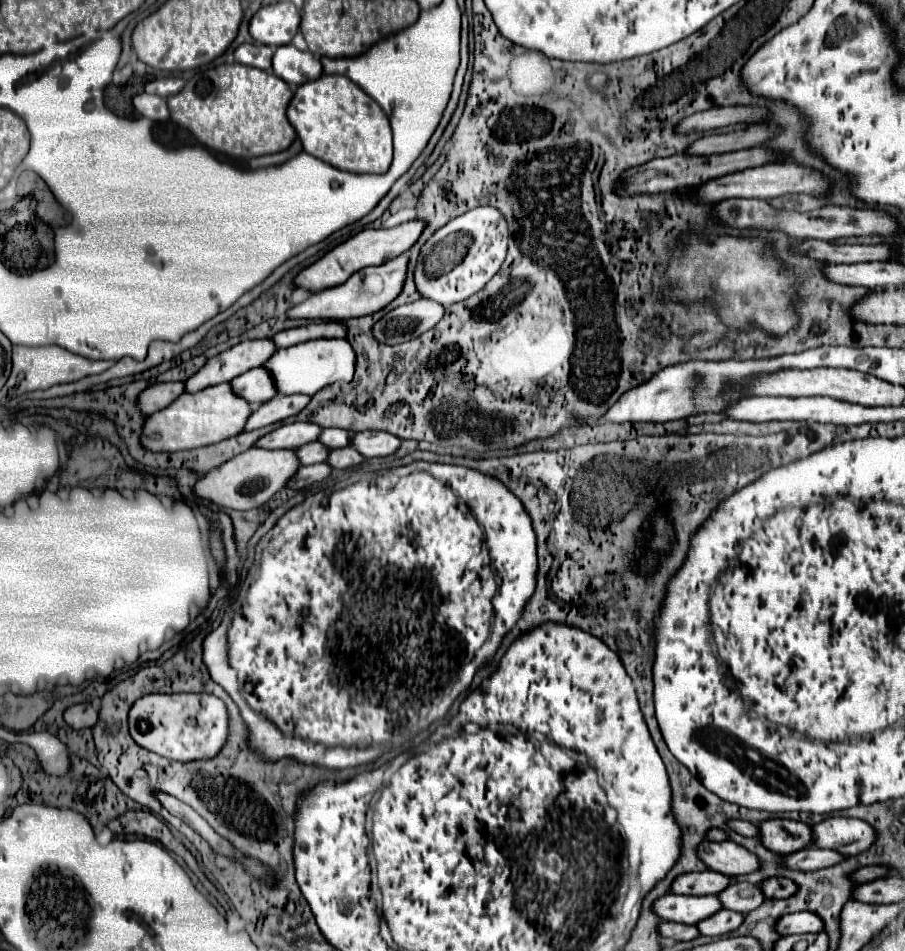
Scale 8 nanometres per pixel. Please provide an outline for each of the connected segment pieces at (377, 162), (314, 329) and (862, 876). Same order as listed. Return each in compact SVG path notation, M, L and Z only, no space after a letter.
M321 74L317 80L309 80L297 86L289 106L287 118L297 132L297 138L303 144L303 150L323 162L357 174L383 174L389 170L393 158L393 144L391 144L391 126L385 112L373 102L357 84L353 84L347 76L337 74Z
M329 322L329 324L307 324L307 326L299 326L299 328L291 328L291 330L283 330L277 332L271 342L279 348L289 348L301 342L309 342L309 340L317 340L317 338L343 338L345 336L345 328L341 324Z
M867 866L867 868L859 868L855 870L849 878L853 880L853 884L865 884L865 882L871 882L875 878L881 878L881 876L887 876L887 868L885 866Z

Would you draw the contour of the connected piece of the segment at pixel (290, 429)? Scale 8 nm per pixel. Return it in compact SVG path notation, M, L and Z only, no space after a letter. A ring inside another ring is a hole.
M293 422L293 424L283 424L279 428L275 428L273 432L265 434L263 438L259 438L255 442L255 448L273 448L273 450L295 450L297 446L303 446L307 442L317 440L321 428L317 424L309 424L309 422Z

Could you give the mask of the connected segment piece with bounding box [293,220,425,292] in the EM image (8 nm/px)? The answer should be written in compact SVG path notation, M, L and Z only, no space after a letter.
M411 220L411 222L405 222L401 226L395 226L395 228L381 228L381 230L363 230L359 234L355 234L353 238L349 238L347 242L335 246L333 250L329 250L323 258L319 258L315 264L307 266L305 270L301 270L295 280L293 280L293 286L295 288L305 288L309 292L319 292L319 290L327 290L327 288L333 288L337 284L343 284L349 280L351 274L355 274L357 270L361 268L367 268L367 266L379 266L403 252L407 252L413 242L419 238L419 234L423 232L425 228L425 222L421 220Z

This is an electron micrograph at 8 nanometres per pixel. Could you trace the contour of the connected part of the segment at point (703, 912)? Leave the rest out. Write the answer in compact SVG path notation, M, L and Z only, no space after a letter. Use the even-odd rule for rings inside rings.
M665 894L653 902L651 910L665 922L697 924L699 920L705 920L721 910L721 902L715 896Z

